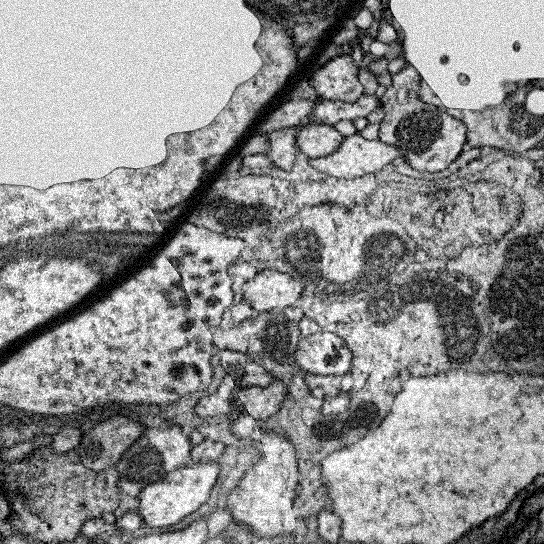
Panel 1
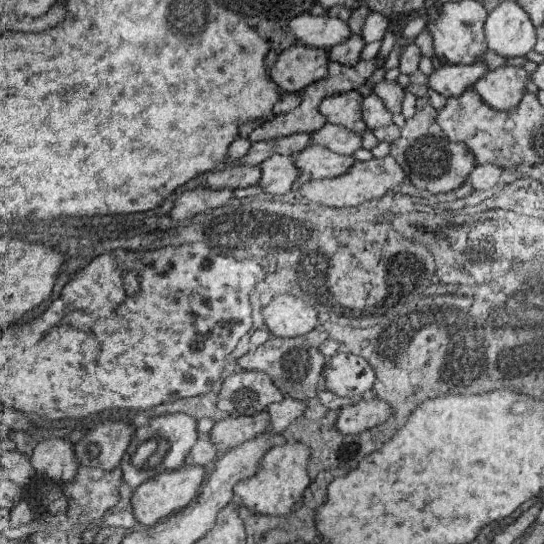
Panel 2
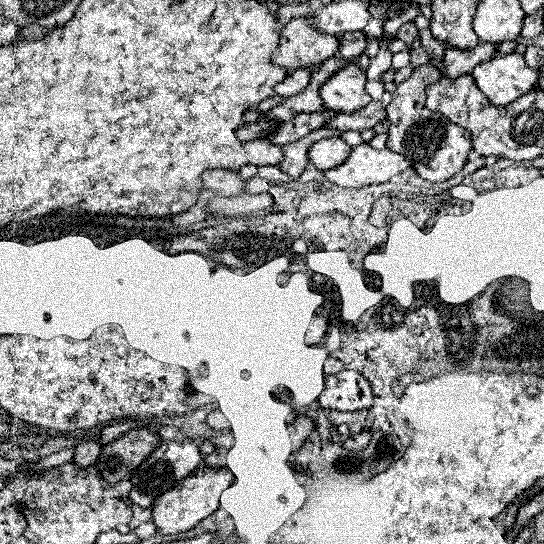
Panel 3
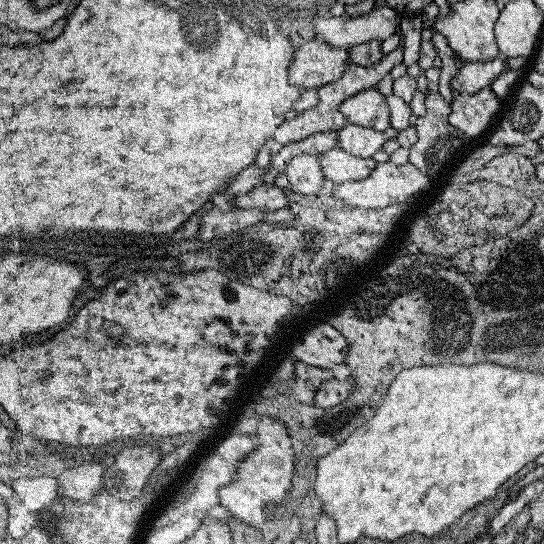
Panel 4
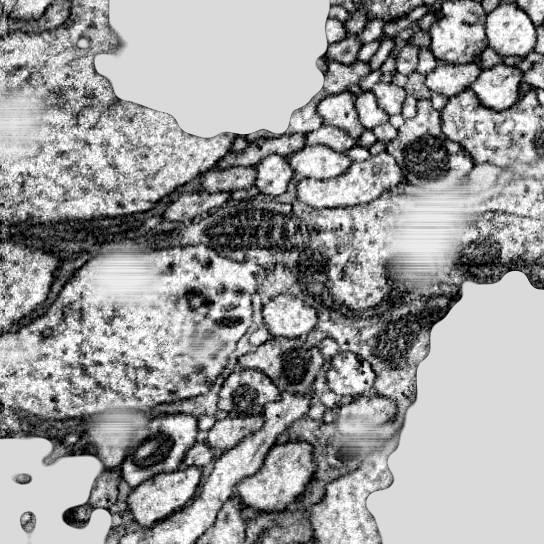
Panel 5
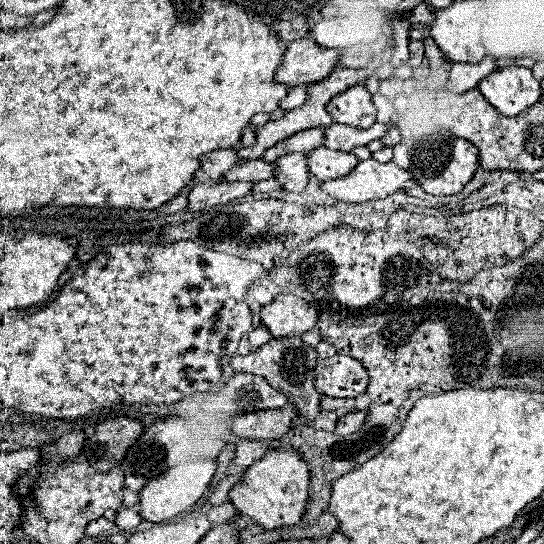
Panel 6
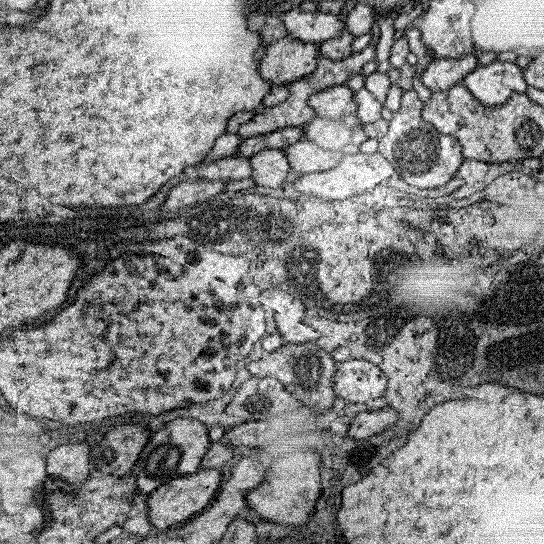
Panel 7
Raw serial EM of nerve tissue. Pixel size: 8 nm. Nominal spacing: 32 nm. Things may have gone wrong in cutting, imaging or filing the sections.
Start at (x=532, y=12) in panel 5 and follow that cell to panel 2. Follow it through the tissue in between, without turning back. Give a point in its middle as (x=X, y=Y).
(x=538, y=5)

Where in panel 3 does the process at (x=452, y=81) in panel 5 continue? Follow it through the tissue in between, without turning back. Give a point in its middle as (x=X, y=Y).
(x=457, y=63)

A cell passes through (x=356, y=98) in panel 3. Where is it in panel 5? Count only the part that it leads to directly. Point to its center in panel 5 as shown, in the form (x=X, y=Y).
(x=339, y=111)

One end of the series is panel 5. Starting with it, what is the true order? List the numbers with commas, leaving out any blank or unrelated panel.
5, 2, 7, 4, 6, 1, 3

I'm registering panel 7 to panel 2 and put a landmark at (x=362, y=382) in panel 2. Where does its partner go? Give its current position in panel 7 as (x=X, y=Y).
(x=375, y=388)

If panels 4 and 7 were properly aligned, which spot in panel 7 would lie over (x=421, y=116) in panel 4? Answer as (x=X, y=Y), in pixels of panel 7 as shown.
(x=392, y=109)

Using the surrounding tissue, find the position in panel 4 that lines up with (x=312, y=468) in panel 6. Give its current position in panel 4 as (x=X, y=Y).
(x=296, y=444)

